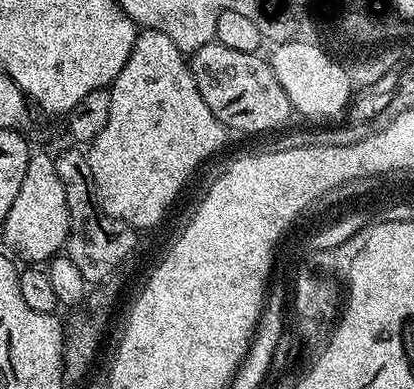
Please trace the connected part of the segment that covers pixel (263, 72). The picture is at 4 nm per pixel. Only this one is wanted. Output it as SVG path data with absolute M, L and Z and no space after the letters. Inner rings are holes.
M214 40L190 54L189 68L197 83L197 91L201 91L201 99L205 99L209 111L213 111L213 115L217 115L219 122L229 131L279 131L293 117L289 95L281 91L281 83L277 83L277 75L273 75L270 60L266 56L232 51L230 47Z

